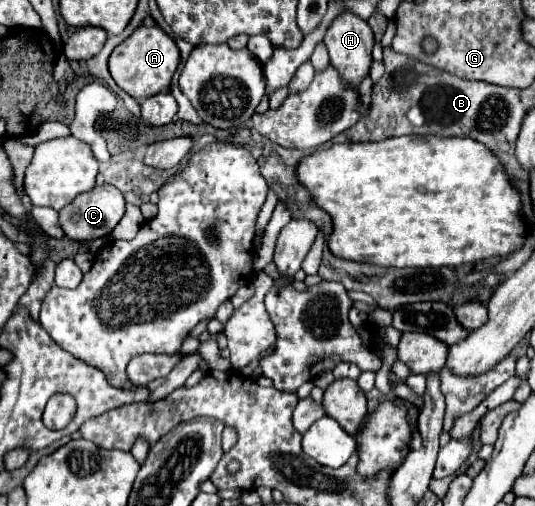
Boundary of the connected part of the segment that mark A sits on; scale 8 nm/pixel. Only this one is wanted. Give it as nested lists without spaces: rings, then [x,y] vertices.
[[[142,25],[126,41],[116,45],[116,49],[108,59],[108,69],[120,89],[124,89],[136,101],[144,101],[146,97],[152,97],[170,85],[178,63],[180,63],[180,51],[174,39],[168,37],[160,27]]]

